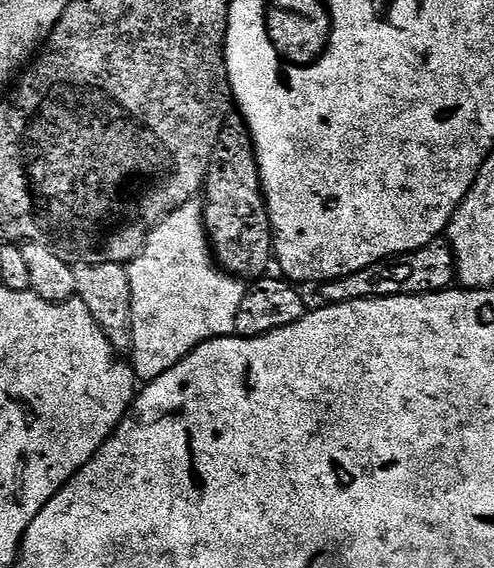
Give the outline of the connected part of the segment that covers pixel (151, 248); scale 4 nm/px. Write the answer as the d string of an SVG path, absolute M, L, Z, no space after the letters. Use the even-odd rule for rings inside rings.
M186 201L153 223L140 251L128 264L131 281L131 366L138 380L148 381L159 377L167 369L189 354L198 343L232 335L237 330L235 317L239 301L243 301L245 287L228 271L217 266L208 235L205 233L205 216L200 202Z

